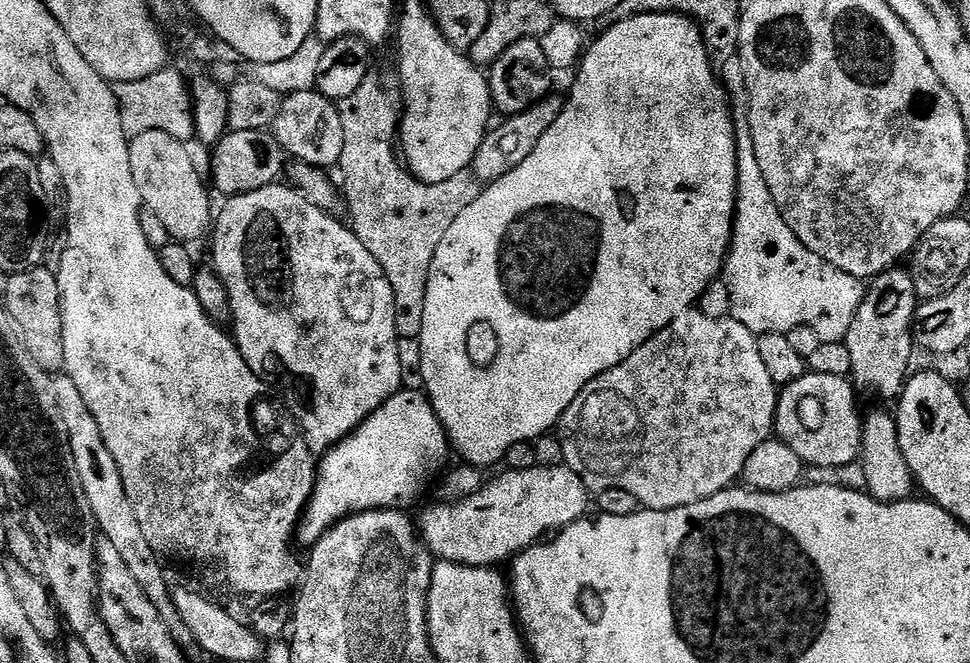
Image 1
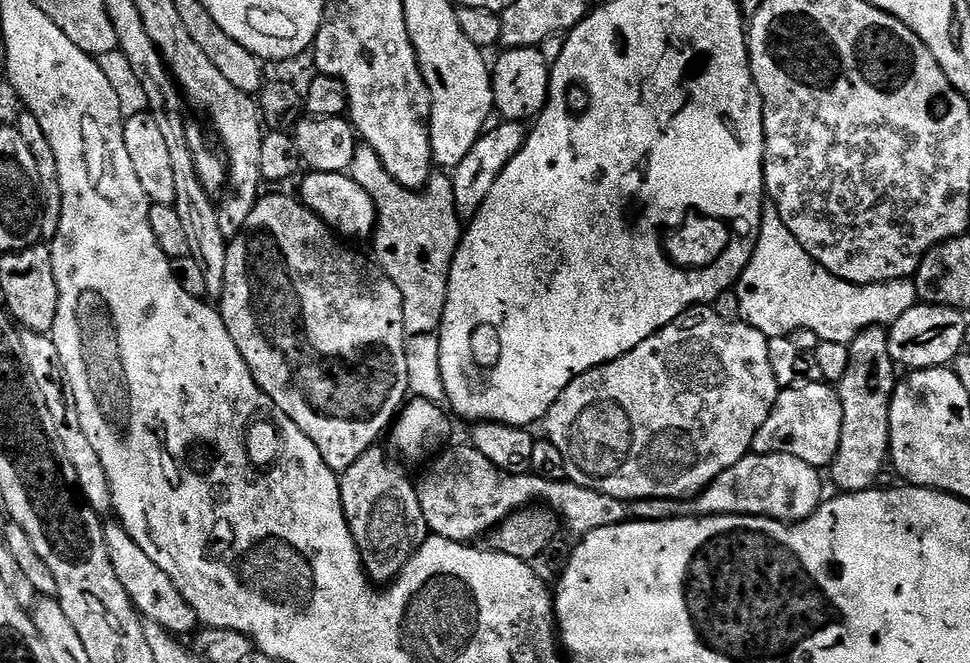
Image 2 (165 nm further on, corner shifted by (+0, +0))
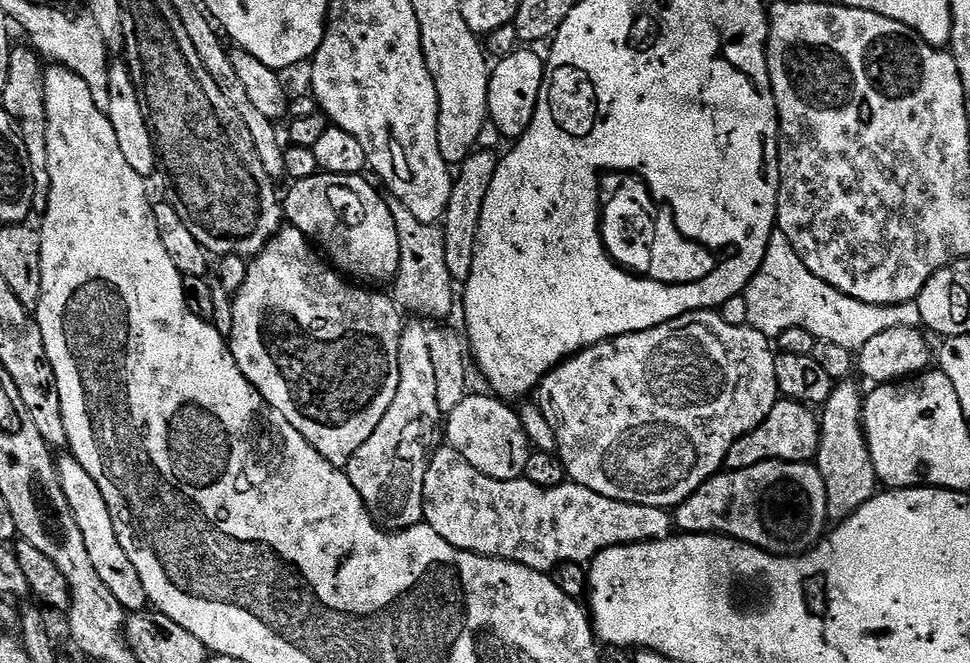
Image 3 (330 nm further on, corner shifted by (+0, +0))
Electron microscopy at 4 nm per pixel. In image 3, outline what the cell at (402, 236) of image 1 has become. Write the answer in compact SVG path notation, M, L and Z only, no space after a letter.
M387 197L390 214L394 214L394 226L398 230L398 250L400 251L400 265L396 271L394 281L394 299L405 313L417 312L428 322L444 322L452 312L452 275L446 270L446 242L444 230L440 224L418 222L398 198Z

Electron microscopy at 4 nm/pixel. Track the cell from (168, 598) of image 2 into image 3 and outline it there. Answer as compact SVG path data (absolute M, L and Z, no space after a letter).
M65 454L56 460L56 473L62 486L62 494L66 494L66 502L74 514L74 522L78 522L78 530L82 530L82 542L86 542L86 550L90 554L90 562L93 563L98 578L105 582L127 613L143 611L148 604L145 586L138 570L126 555L126 550L122 550L118 534L114 534L114 522L110 518L106 498L102 498L102 490L98 490L98 482L94 482L94 478L86 474L82 462L78 462L71 454Z

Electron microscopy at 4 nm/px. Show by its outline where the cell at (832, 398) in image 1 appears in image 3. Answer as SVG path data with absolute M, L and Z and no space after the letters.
M777 399L774 410L766 414L766 418L750 434L738 438L734 446L730 446L730 454L726 454L724 468L737 472L750 466L758 466L771 460L785 460L791 464L803 464L815 461L816 452L820 449L820 422L815 412L807 404L799 404L796 400Z

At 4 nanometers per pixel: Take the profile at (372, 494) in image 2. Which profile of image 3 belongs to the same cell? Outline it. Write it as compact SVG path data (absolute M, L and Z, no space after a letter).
M405 323L398 342L398 394L394 394L390 410L382 414L378 430L358 446L346 469L372 519L390 532L424 523L424 479L430 459L427 444L442 436L438 381L434 379L434 362L430 362L426 343L428 328L420 324Z

